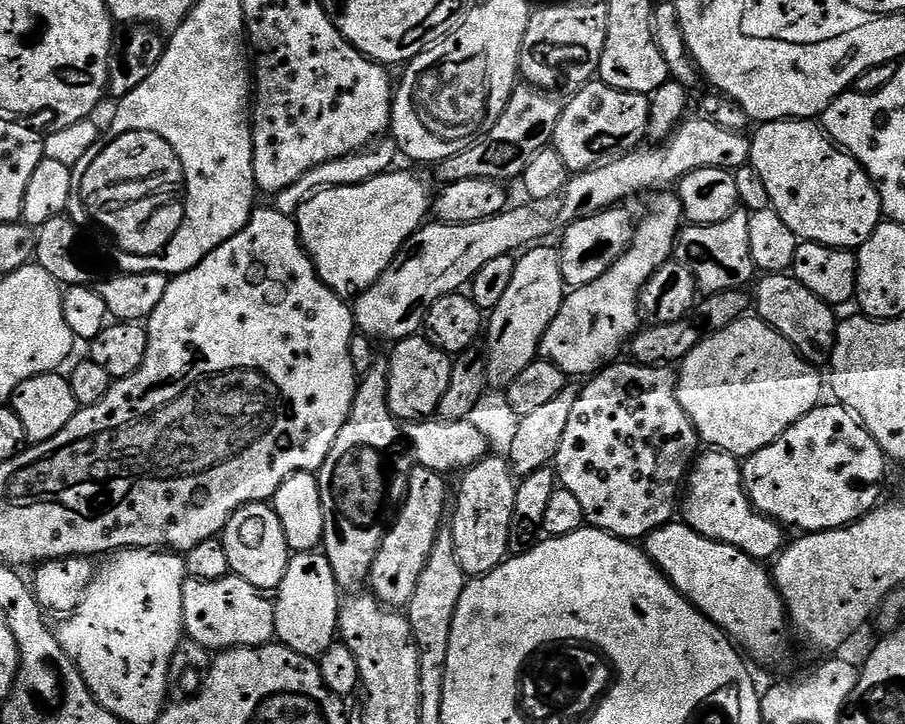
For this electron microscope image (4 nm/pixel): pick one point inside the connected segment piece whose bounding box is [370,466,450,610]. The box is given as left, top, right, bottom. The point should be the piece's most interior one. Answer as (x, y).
(398, 565)

